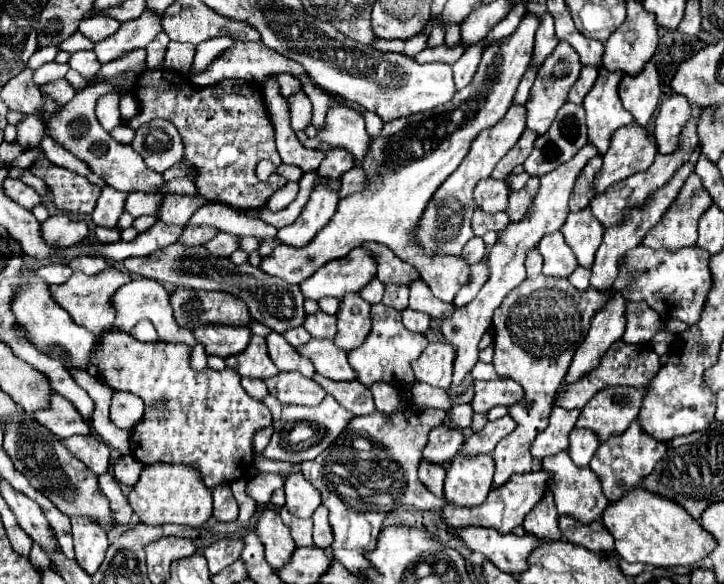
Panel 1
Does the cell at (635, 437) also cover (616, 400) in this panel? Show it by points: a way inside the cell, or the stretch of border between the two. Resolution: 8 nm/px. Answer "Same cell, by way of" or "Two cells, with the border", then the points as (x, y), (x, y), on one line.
Two cells, with the border (600, 443), (606, 442), (610, 438), (610, 435), (622, 434), (629, 427), (629, 424), (631, 424), (631, 422), (634, 422), (637, 418), (639, 418)

